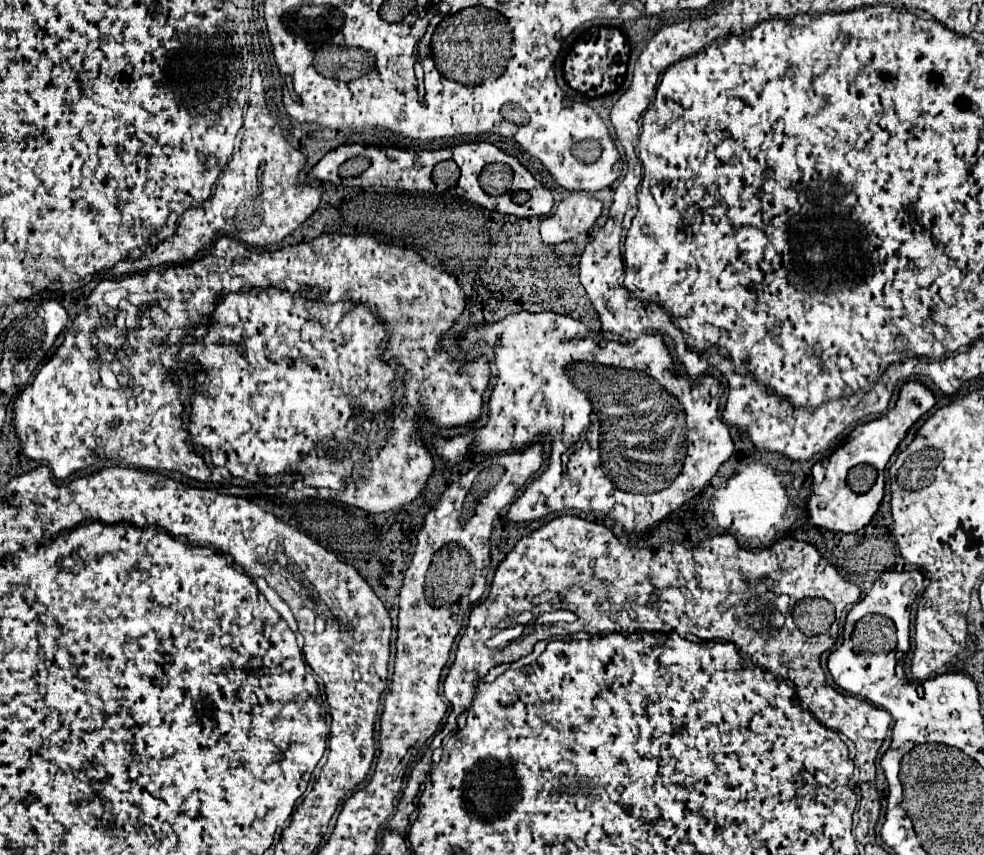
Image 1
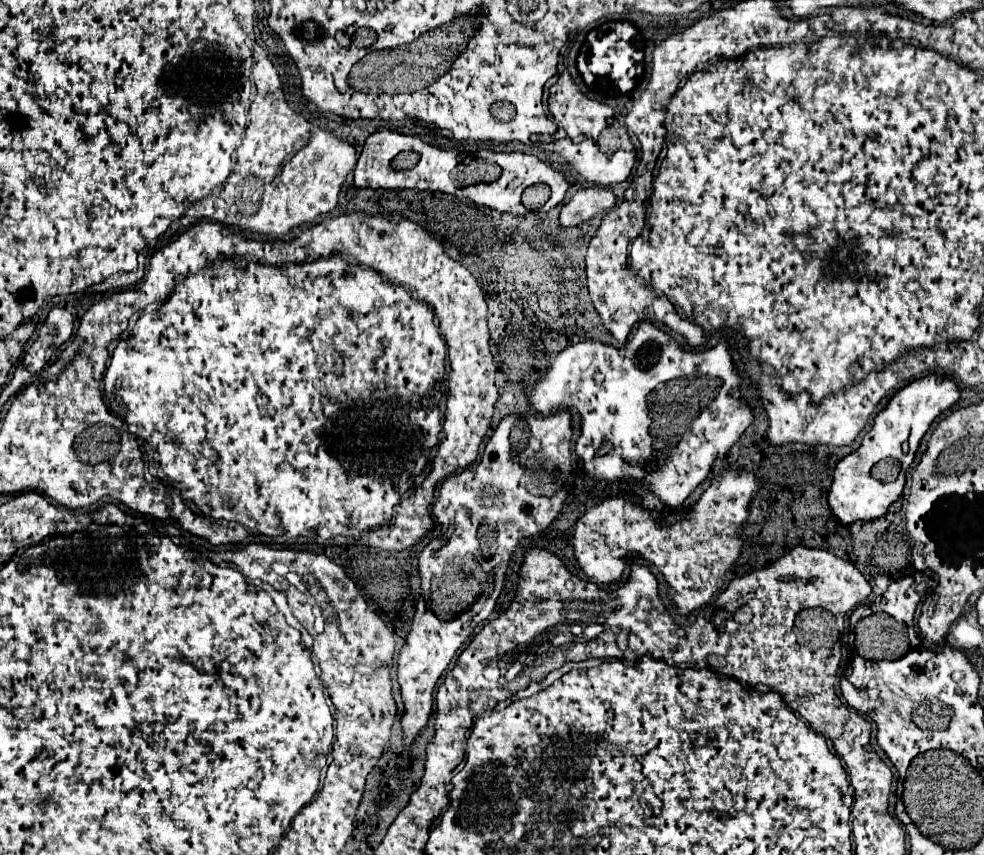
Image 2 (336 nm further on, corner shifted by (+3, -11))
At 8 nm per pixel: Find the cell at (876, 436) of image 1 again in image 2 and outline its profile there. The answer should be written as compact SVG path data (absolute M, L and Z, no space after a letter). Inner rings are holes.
M929 374L925 378L919 378L907 386L903 386L885 406L883 412L877 414L873 428L863 438L863 444L845 456L837 468L835 468L835 480L829 492L829 506L833 514L843 524L853 524L857 520L869 522L881 518L887 508L901 496L905 488L905 476L907 468L911 466L915 452L921 444L921 438L929 430L931 422L945 410L949 410L957 400L961 392L959 386L951 378L941 378L937 374ZM883 458L897 458L903 464L903 470L899 478L893 484L883 484L871 476L871 468L875 462Z

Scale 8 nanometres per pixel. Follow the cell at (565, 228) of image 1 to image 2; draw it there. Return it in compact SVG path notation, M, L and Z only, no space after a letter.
M583 188L571 196L561 208L561 226L577 226L597 212L607 212L615 204L615 194L609 188Z

